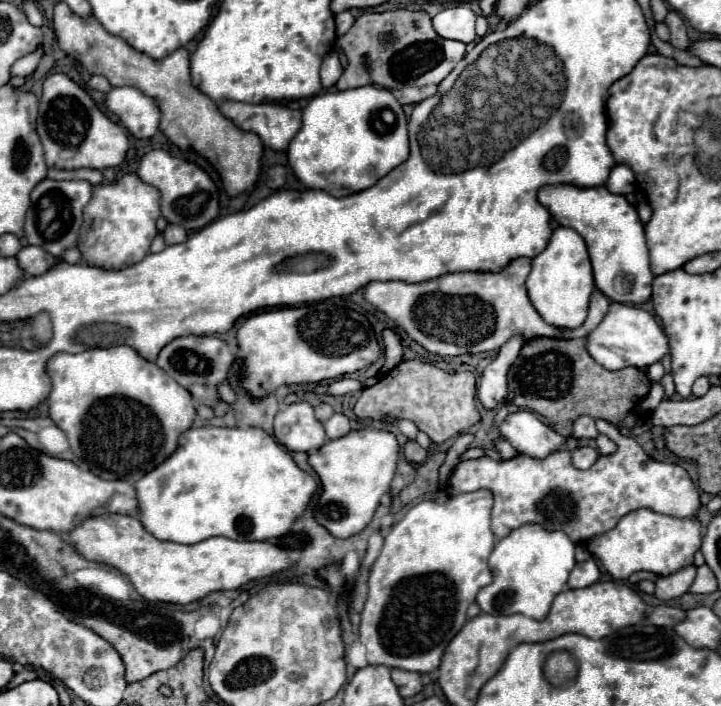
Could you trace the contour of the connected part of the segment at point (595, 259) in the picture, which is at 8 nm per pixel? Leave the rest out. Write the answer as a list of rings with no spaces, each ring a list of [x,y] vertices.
[[[555,185],[543,187],[539,201],[549,207],[551,217],[559,225],[571,227],[583,237],[593,263],[595,287],[601,289],[609,301],[641,305],[651,297],[653,273],[649,269],[645,229],[635,207],[623,195],[609,193],[607,187],[579,189],[573,185]]]

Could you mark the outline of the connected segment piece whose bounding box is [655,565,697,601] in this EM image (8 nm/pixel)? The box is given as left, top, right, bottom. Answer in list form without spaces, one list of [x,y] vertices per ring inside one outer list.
[[[687,565],[683,569],[679,569],[677,573],[669,575],[669,577],[659,577],[659,587],[655,589],[655,597],[659,597],[661,601],[667,601],[667,599],[675,599],[675,597],[681,597],[683,593],[689,591],[693,579],[695,579],[695,573],[697,573],[697,567],[695,565]]]

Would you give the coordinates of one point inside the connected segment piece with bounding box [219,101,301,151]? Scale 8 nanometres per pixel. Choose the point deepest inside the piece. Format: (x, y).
(276, 124)

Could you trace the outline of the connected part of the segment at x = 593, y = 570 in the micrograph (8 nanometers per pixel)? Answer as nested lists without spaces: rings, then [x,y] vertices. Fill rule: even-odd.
[[[593,559],[585,561],[585,563],[577,563],[569,575],[567,587],[569,589],[579,589],[579,587],[589,587],[593,583],[599,581],[599,567]]]

